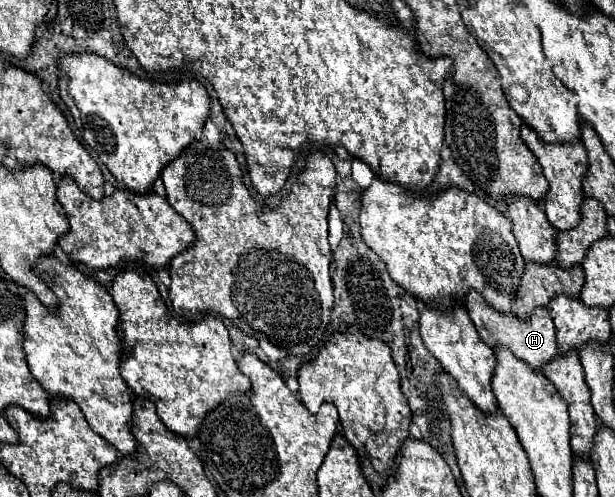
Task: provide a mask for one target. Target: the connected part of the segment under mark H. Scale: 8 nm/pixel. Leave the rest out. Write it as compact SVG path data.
M470 290L464 298L464 306L480 334L480 338L490 346L490 348L496 348L498 344L504 344L508 346L520 360L528 362L530 366L534 366L536 370L540 370L546 362L550 362L550 358L556 356L558 352L558 346L556 346L556 328L554 328L554 322L550 318L550 312L548 308L534 308L532 314L524 320L524 318L518 318L514 312L506 314L506 312L500 312L496 310L494 306L490 308L490 304L476 292L476 290Z

